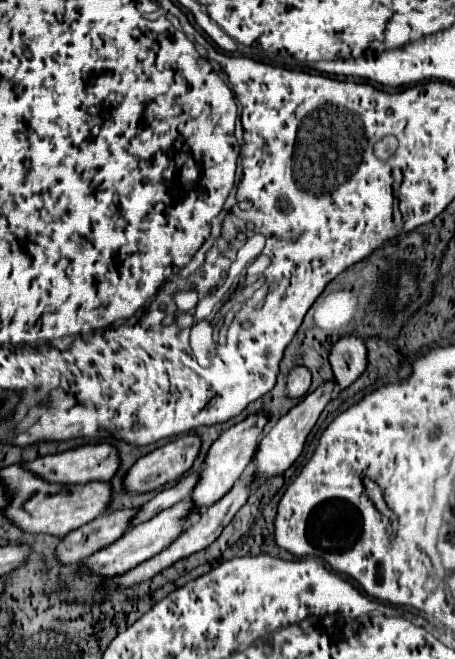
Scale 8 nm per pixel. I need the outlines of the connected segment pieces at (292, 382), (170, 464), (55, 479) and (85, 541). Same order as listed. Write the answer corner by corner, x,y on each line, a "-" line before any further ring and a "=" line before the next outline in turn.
305,366
293,368
291,374
287,376
287,396
291,400
297,400
297,398
305,396
309,386
311,386
311,372
=
189,434
141,456
123,478
125,490
129,494
145,494
167,482
179,480
193,466
199,446
199,436
=
87,444
81,448
67,450
63,454
53,454
53,456
43,456
33,462
23,462
23,468
33,472
35,476
43,478
45,482
53,484
87,484
87,482
109,482
111,476
119,468
119,458
117,450
111,444
=
119,510
111,514
97,516
93,522
69,532
55,548
55,556
61,564
77,564
99,548
109,546
131,528
131,518
135,510

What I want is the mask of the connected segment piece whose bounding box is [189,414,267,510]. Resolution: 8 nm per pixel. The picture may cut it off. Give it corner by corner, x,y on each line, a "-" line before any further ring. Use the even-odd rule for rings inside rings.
253,414
247,420
243,420
243,422
235,424
235,426
231,426
229,430
225,430
213,442
213,446
207,452
207,458
205,458
203,470
199,474
199,480
197,480
197,484
195,484
195,488
191,490
191,496
189,496
189,500
193,502
193,506
197,510
209,508
211,504
215,504
217,500
221,500
233,488
233,484
237,482
237,478
249,466
249,462
253,458
253,452
257,450
257,440
259,440
265,424
267,424
267,416
265,414

